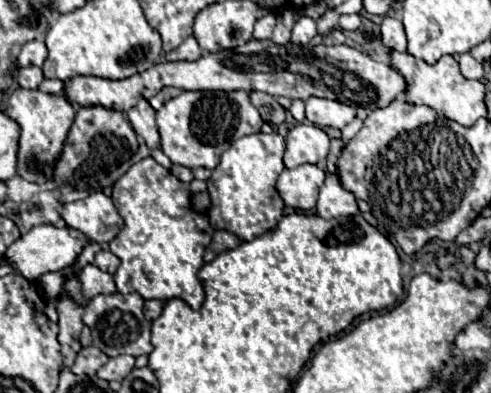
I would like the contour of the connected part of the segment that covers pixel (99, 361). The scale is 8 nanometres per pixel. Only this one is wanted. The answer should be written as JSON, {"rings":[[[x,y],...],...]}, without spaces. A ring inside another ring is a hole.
{"rings":[[[88,346],[82,348],[76,356],[74,366],[70,368],[74,374],[86,374],[86,376],[96,376],[98,368],[102,368],[108,362],[108,356],[98,348],[98,346]]]}

